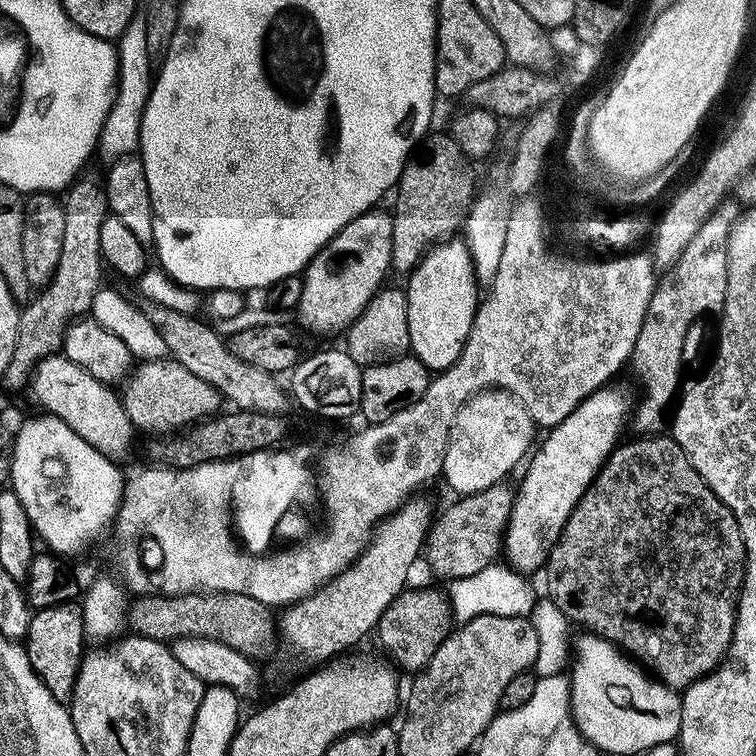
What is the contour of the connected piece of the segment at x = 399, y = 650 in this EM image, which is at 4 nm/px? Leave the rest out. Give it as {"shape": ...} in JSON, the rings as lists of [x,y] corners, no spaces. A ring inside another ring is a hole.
{"shape":[[[411,588],[398,593],[394,602],[386,606],[374,632],[380,635],[380,644],[393,656],[391,659],[401,669],[404,667],[409,674],[415,674],[430,662],[430,658],[434,658],[438,646],[442,646],[454,627],[454,617],[452,605],[443,591],[439,592],[436,588]]]}

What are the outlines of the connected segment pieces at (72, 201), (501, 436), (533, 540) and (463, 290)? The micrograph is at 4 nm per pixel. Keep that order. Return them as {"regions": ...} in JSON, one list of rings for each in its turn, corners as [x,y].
{"regions":[[[[84,174],[68,185],[62,203],[66,218],[66,234],[62,234],[62,258],[58,258],[58,266],[50,283],[36,294],[40,296],[33,295],[20,312],[14,354],[2,373],[2,380],[8,388],[29,387],[36,367],[48,356],[55,356],[63,349],[68,327],[91,313],[94,294],[98,294],[102,287],[100,279],[106,273],[106,265],[100,254],[98,234],[102,234],[102,222],[110,212],[105,189],[99,179],[91,180]]],[[[503,390],[477,392],[461,406],[458,414],[452,420],[452,429],[448,435],[448,445],[444,455],[442,480],[445,480],[460,496],[473,496],[475,492],[481,492],[501,483],[505,479],[504,475],[520,459],[523,461],[529,455],[530,449],[533,447],[532,431],[534,431],[532,415],[524,409],[524,403],[517,396]]],[[[612,387],[591,392],[564,421],[545,435],[548,437],[541,442],[540,449],[538,444],[531,453],[524,481],[520,489],[515,489],[508,529],[504,532],[502,552],[505,557],[508,555],[507,563],[515,571],[529,574],[547,565],[552,547],[558,542],[574,506],[600,473],[612,449],[617,447],[620,431],[624,424],[626,428],[630,416],[630,407],[623,390]]],[[[449,238],[429,248],[407,280],[411,355],[421,360],[433,373],[439,374],[445,368],[451,368],[462,354],[478,307],[478,281],[465,241]]]]}

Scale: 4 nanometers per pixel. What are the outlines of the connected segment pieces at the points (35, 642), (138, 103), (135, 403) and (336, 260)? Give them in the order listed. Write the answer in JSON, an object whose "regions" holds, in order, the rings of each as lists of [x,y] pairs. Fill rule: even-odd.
{"regions":[[[[67,600],[49,608],[37,609],[32,616],[28,632],[24,640],[28,658],[36,675],[43,681],[53,697],[61,702],[67,701],[78,679],[79,670],[83,665],[84,643],[86,637],[83,630],[81,607]]],[[[145,15],[133,16],[116,42],[117,85],[113,93],[111,110],[107,112],[107,117],[103,121],[97,143],[98,156],[101,156],[106,164],[139,151],[141,118],[154,83],[154,73],[150,70],[147,57],[146,26]]],[[[171,358],[143,361],[123,381],[122,387],[126,414],[137,429],[145,428],[148,432],[176,432],[187,424],[199,425],[199,420],[214,415],[222,405],[222,397],[212,385]]],[[[373,210],[354,218],[313,258],[302,273],[304,285],[298,307],[301,329],[343,333],[366,310],[392,268],[394,226],[389,213]]]]}

